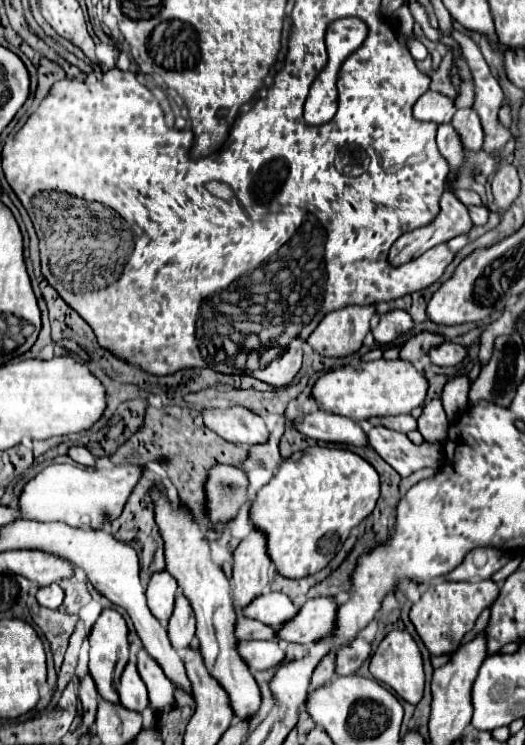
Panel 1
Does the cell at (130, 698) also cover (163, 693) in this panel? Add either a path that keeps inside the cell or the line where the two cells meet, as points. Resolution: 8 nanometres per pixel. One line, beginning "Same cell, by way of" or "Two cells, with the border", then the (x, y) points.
Two cells, with the border (137, 660), (137, 668), (139, 674), (141, 675), (141, 678), (143, 679), (143, 682), (145, 683), (145, 686), (148, 690), (149, 712)

